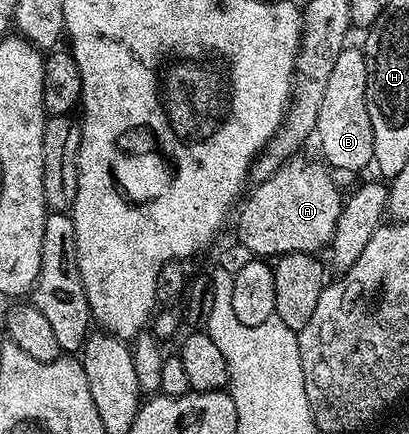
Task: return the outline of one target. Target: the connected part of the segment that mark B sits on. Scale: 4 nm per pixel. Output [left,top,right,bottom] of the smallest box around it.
[316,46,375,172]

